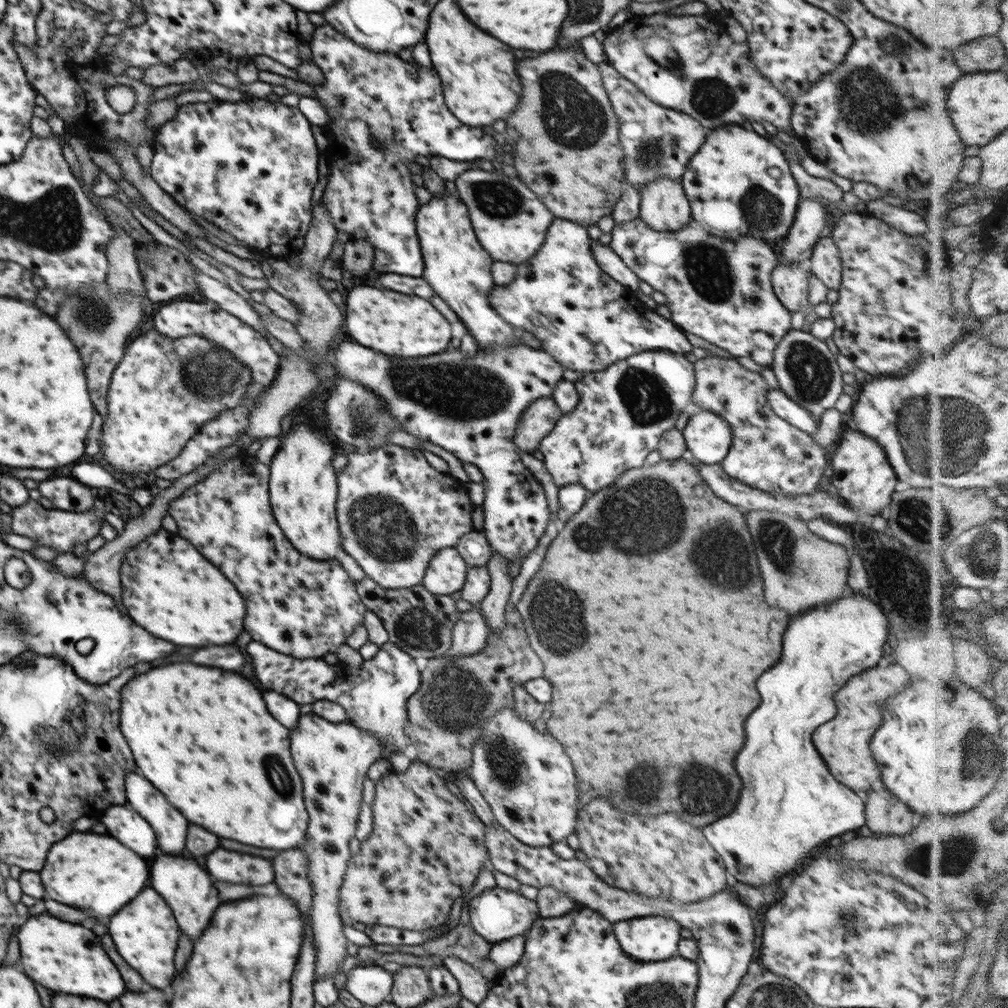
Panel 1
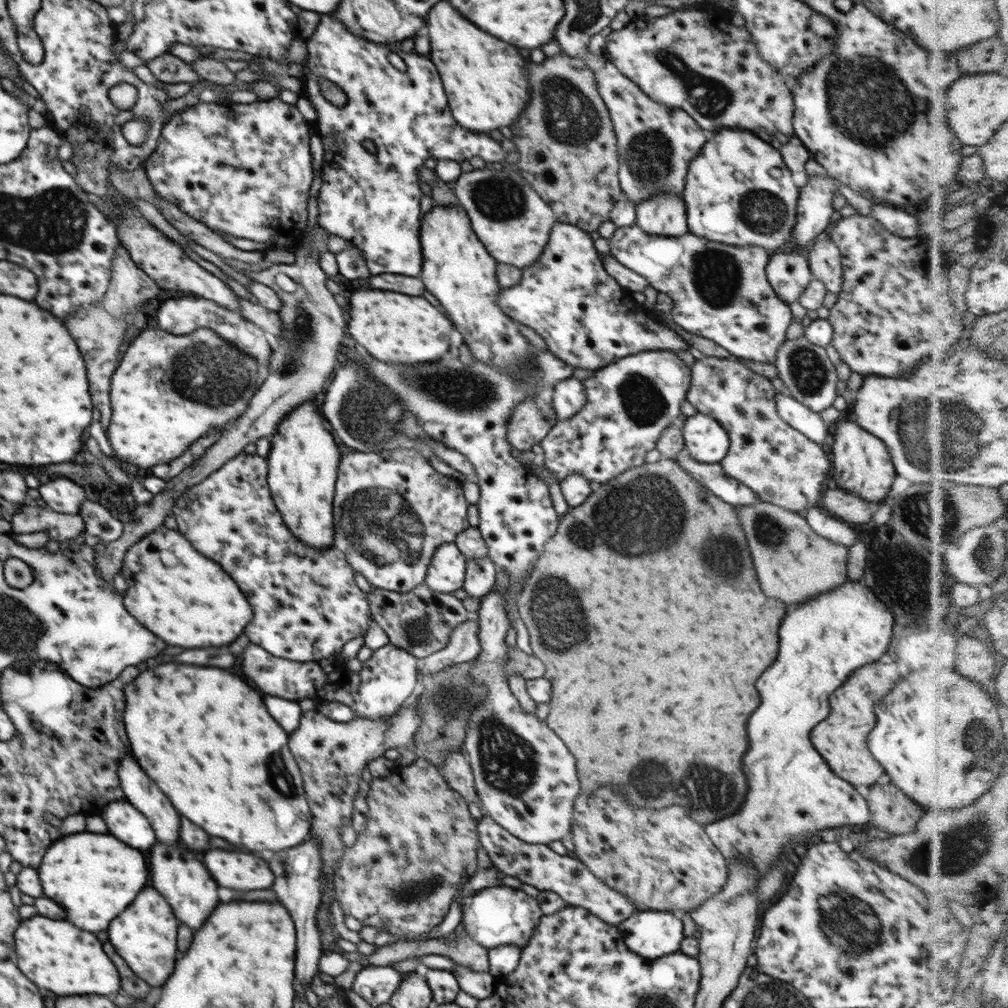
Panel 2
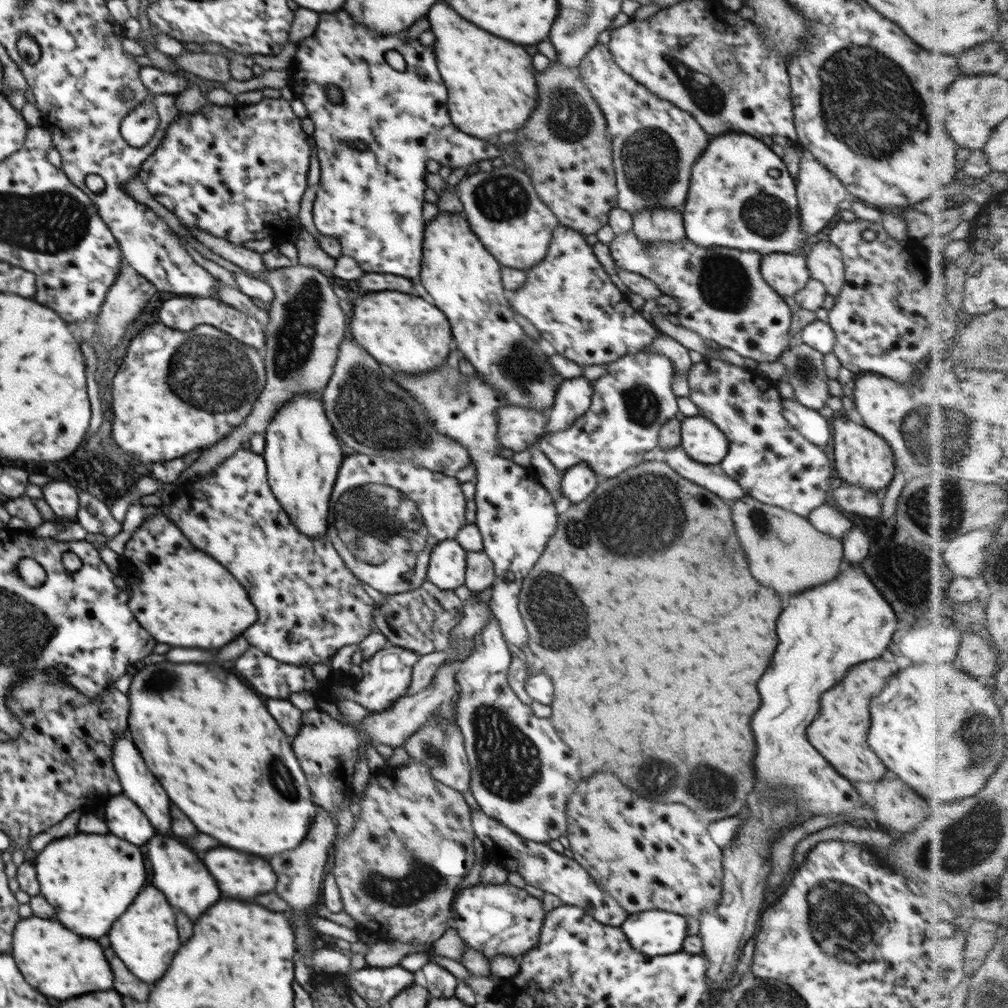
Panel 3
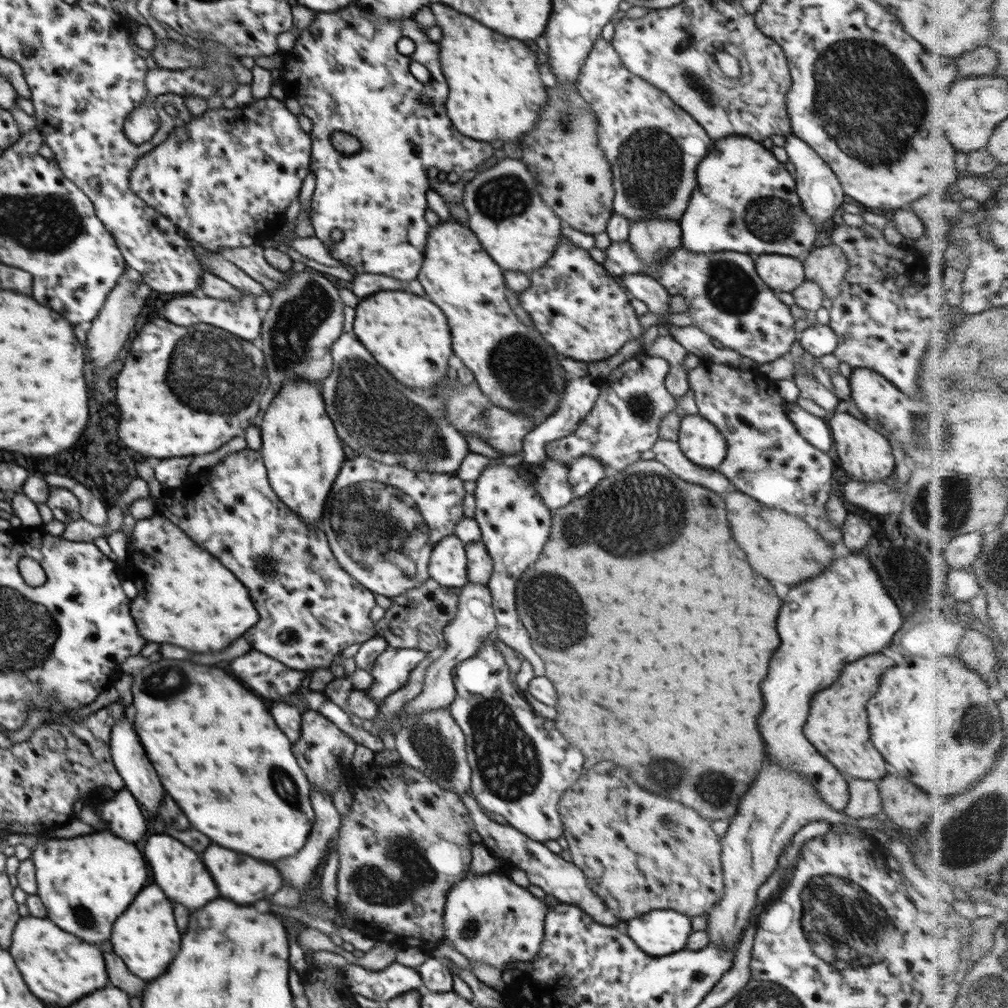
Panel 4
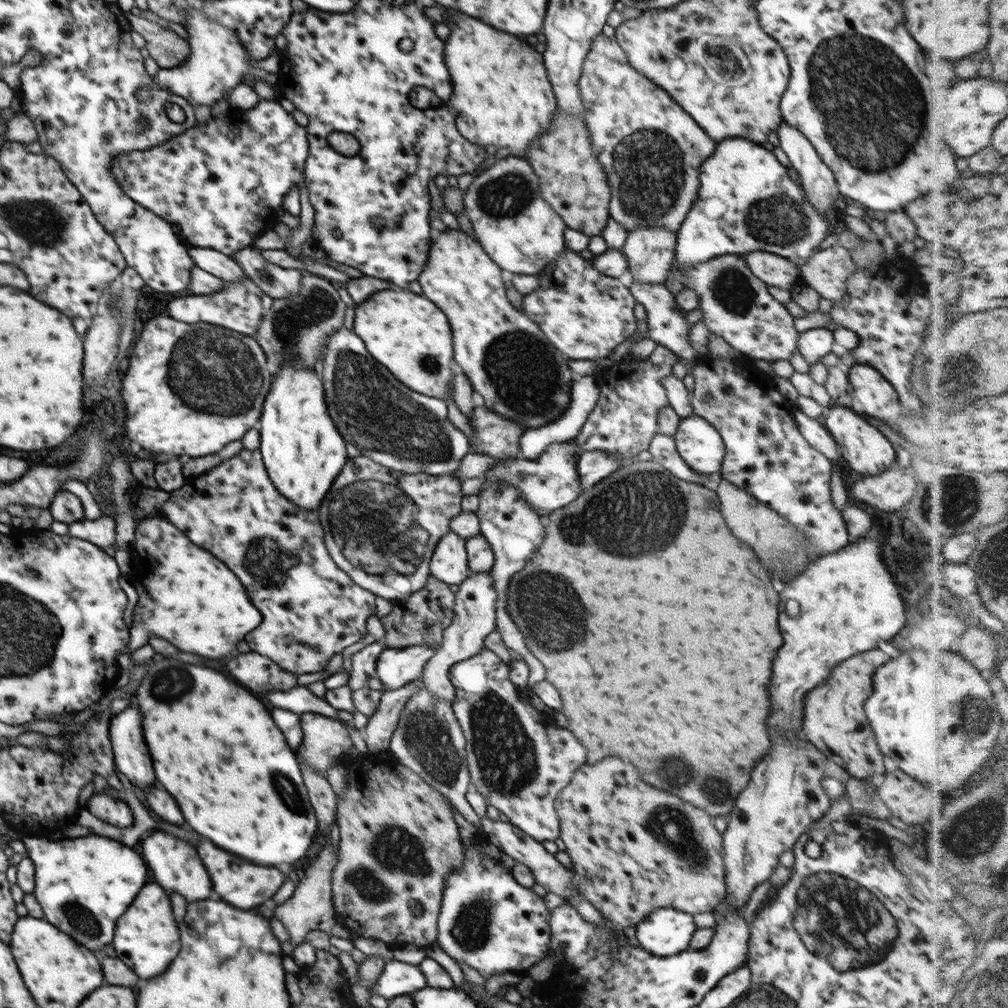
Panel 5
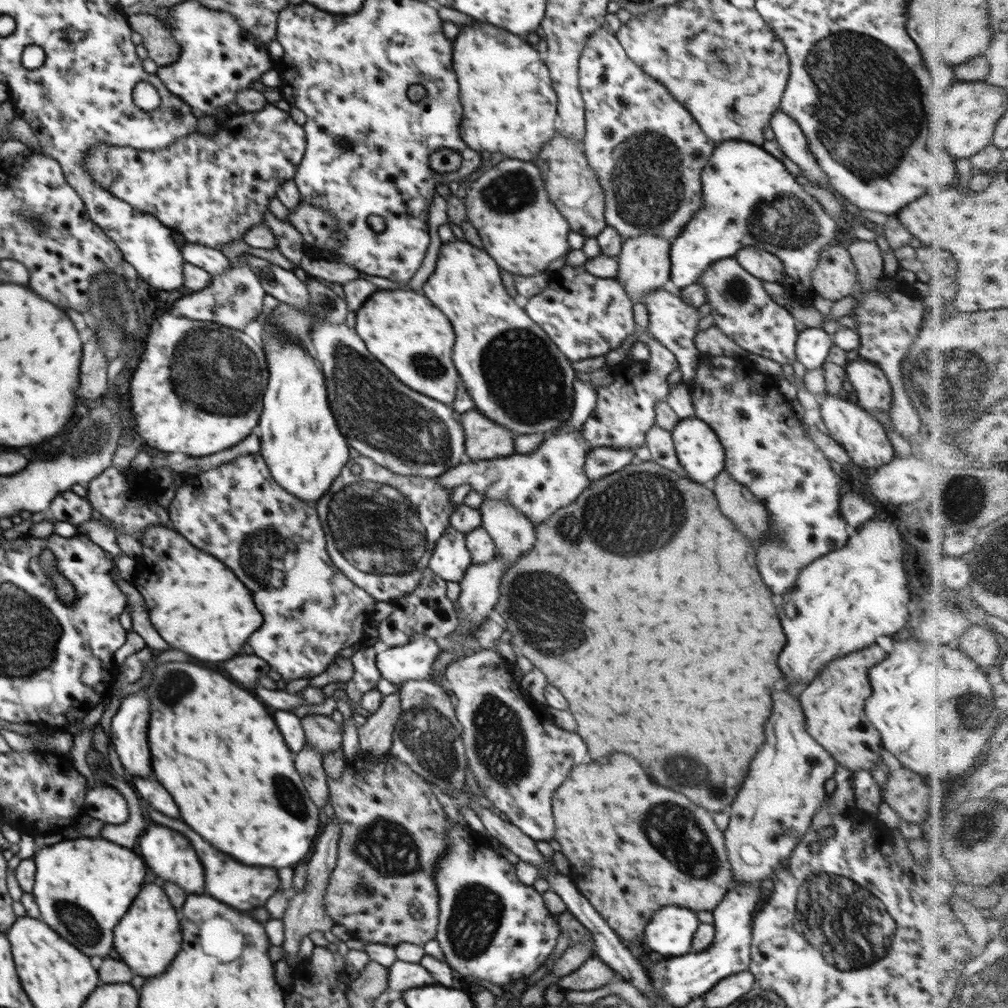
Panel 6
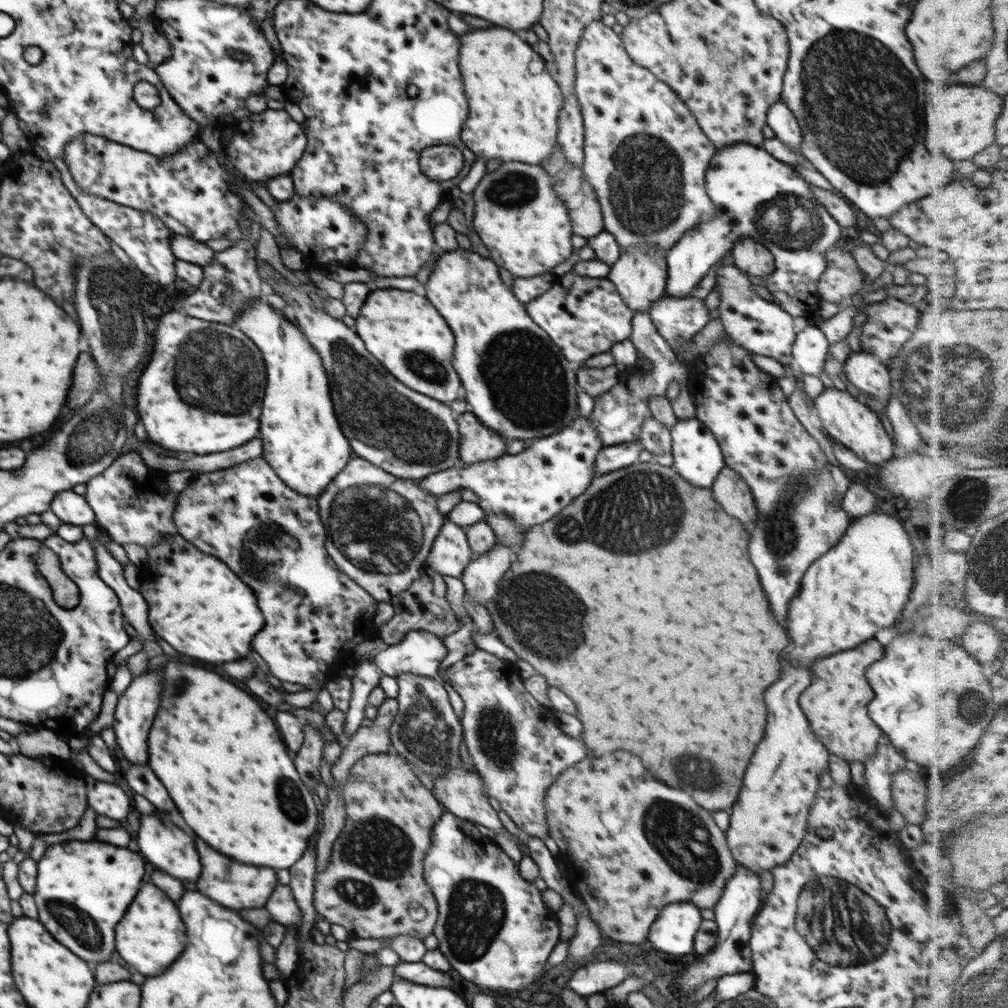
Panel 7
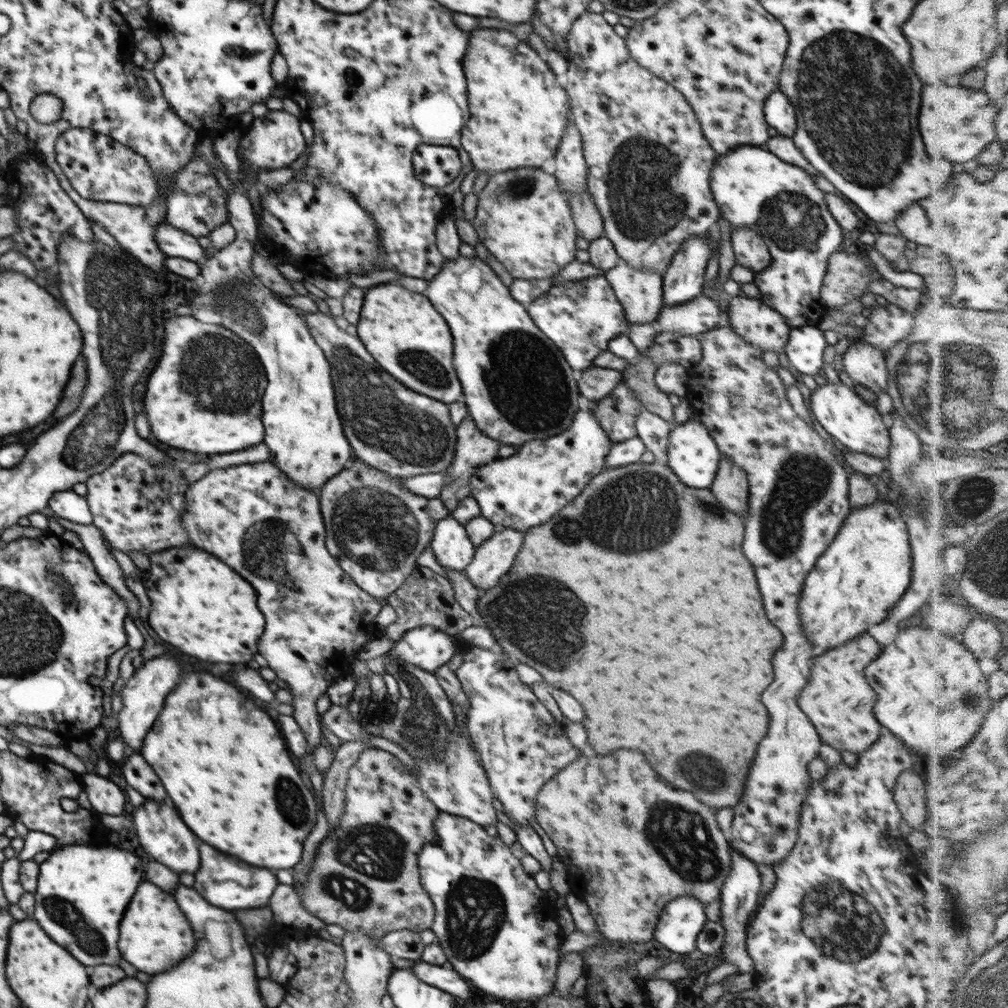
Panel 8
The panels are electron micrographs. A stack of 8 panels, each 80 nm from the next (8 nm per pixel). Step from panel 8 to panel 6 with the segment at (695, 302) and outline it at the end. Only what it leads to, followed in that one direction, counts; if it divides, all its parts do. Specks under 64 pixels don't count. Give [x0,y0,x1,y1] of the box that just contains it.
[641,289,701,386]

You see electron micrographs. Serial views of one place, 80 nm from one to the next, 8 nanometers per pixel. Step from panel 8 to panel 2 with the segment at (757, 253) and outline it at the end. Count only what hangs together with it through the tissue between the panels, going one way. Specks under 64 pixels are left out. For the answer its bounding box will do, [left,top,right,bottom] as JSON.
[765,253,813,302]

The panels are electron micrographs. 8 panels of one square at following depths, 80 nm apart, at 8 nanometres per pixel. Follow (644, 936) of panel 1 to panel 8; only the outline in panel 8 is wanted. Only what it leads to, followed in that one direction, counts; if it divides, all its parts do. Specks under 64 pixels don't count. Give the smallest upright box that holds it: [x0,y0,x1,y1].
[653,896,708,954]

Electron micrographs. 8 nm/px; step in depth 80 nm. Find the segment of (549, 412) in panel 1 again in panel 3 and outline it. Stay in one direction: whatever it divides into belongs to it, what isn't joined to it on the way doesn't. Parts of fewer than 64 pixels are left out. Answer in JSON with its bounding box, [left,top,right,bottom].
[497,404,549,452]

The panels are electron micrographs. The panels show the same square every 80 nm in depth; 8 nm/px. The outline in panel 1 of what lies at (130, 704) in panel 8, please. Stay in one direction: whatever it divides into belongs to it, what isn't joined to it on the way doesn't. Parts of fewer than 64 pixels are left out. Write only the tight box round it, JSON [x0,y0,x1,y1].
[125,771,188,854]

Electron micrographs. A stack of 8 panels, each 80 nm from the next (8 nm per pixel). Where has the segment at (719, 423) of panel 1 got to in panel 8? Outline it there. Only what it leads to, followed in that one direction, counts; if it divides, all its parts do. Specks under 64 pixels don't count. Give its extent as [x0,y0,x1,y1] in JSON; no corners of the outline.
[667,418,722,489]

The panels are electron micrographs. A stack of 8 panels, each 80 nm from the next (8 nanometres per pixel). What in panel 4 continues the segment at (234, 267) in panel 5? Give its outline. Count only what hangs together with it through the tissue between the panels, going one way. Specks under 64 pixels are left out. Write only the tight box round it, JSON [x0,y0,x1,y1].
[196,251,268,297]

